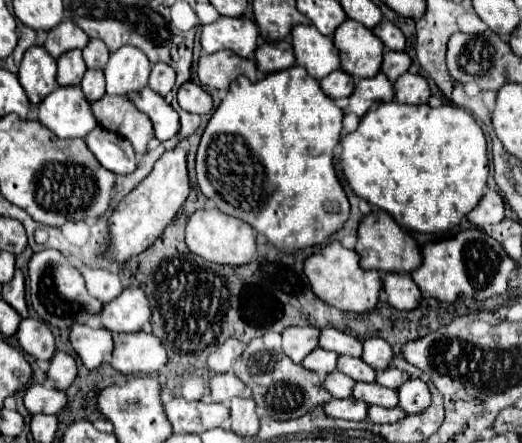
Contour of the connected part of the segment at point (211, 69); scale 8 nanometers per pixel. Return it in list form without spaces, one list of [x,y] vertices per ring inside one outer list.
[[[216,51],[212,55],[202,55],[198,61],[198,79],[202,85],[214,89],[228,89],[228,85],[238,77],[246,75],[250,81],[258,79],[258,69],[254,59],[242,59],[236,53]]]

